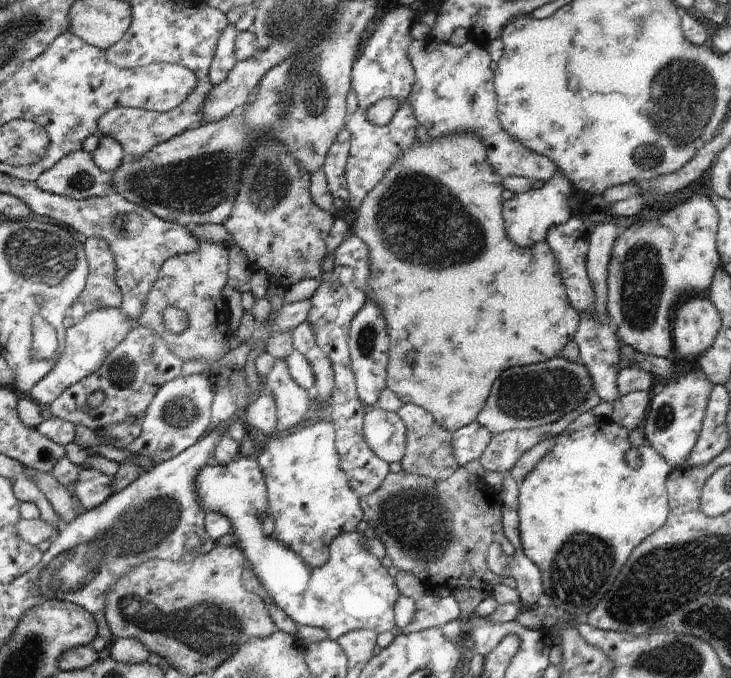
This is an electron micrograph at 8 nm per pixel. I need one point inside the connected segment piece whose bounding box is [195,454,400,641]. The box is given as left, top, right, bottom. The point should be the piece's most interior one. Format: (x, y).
(353, 590)

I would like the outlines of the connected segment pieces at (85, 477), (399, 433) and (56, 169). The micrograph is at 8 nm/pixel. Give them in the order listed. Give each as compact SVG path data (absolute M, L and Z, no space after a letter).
M88 467L80 469L73 486L73 493L80 500L84 510L95 509L114 494L111 492L113 478L96 469Z
M371 406L364 415L363 437L384 462L401 462L406 448L406 427L398 414Z
M82 148L63 156L35 183L40 190L82 200L113 192L112 177L94 164L92 153Z

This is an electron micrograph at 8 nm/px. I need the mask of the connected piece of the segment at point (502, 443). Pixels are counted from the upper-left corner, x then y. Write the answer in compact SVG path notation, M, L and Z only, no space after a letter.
M539 427L493 435L478 462L490 472L509 471L524 452L544 440L544 435Z

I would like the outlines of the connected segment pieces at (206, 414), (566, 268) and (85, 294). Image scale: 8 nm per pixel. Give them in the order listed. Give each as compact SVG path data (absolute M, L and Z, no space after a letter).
M179 375L164 383L148 405L146 414L140 424L141 433L131 442L124 453L135 453L150 457L154 464L178 456L193 444L196 444L211 426L211 404L215 392L210 378L206 375Z
M572 216L564 224L550 227L545 242L554 252L559 275L562 277L566 294L570 304L579 313L590 313L595 301L595 292L587 278L587 254L589 251L589 231L581 221L581 218Z
M92 237L85 242L85 255L89 266L87 281L84 290L77 300L82 303L87 312L106 307L120 307L123 301L121 288L117 285L117 276L114 257L108 248L107 242Z

